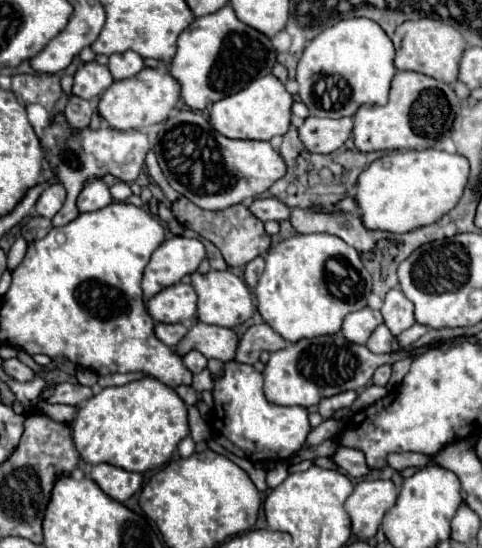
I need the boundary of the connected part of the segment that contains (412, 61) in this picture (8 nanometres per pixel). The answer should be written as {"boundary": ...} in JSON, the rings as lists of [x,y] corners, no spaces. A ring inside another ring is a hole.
{"boundary":[[[436,19],[404,21],[396,29],[392,41],[396,45],[396,59],[394,59],[396,69],[416,71],[416,73],[422,73],[422,75],[428,75],[428,77],[434,77],[434,79],[446,81],[446,83],[456,81],[458,63],[466,49],[466,41],[454,27],[446,25],[444,21],[436,21]]]}

